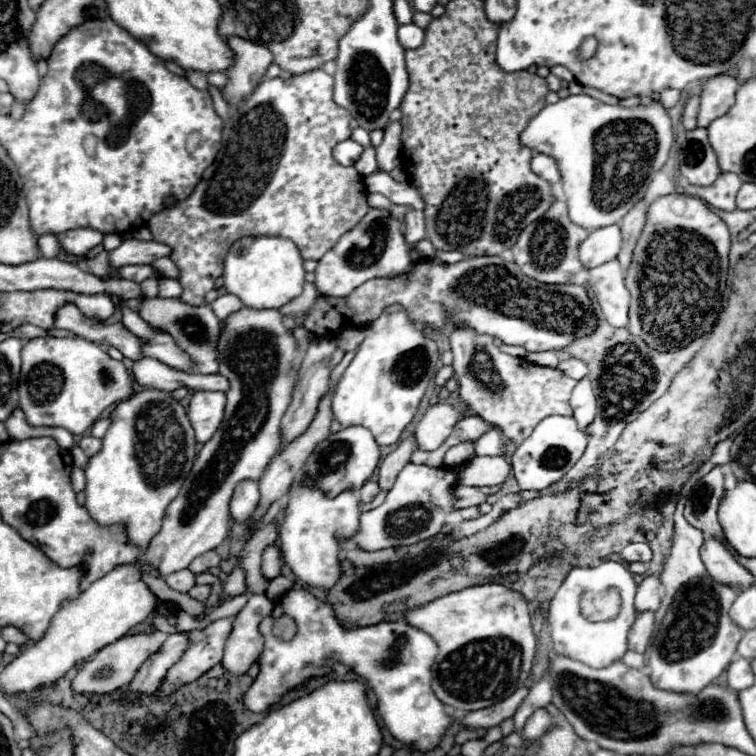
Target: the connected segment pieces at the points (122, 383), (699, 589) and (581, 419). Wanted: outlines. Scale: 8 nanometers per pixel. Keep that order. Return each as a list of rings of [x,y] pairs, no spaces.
[[[37,337],[23,347],[21,357],[19,405],[33,427],[51,425],[83,435],[107,407],[133,393],[133,377],[125,365],[111,359],[105,347],[83,337]]]
[[[711,577],[691,579],[675,593],[647,651],[647,671],[655,687],[699,693],[729,667],[743,637],[743,629],[729,617],[729,607],[737,595],[737,587],[713,581]]]
[[[583,377],[571,395],[571,407],[573,407],[573,417],[577,419],[579,427],[585,429],[597,415],[597,397],[591,387],[591,381]]]

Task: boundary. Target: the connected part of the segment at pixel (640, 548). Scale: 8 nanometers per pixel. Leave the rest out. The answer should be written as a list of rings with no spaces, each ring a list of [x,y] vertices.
[[[631,543],[631,545],[627,545],[619,555],[621,555],[621,559],[627,561],[627,563],[633,563],[633,561],[643,561],[643,563],[647,563],[647,561],[651,561],[651,549],[649,549],[647,543]]]

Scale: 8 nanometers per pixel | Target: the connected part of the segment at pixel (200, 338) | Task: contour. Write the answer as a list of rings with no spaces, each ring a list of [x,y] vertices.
[[[153,297],[153,299],[143,299],[139,317],[143,321],[147,321],[151,327],[165,329],[177,341],[177,345],[191,355],[199,373],[215,373],[217,371],[217,339],[219,339],[221,321],[215,317],[215,313],[211,311],[209,305],[193,307],[179,299]]]

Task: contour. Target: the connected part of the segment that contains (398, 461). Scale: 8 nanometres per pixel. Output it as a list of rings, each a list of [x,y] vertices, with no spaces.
[[[409,435],[407,439],[403,439],[399,443],[399,447],[395,451],[391,451],[379,465],[379,487],[389,491],[395,483],[395,477],[399,475],[399,471],[409,463],[409,457],[411,453],[415,451],[417,443],[415,443],[415,437]]]

